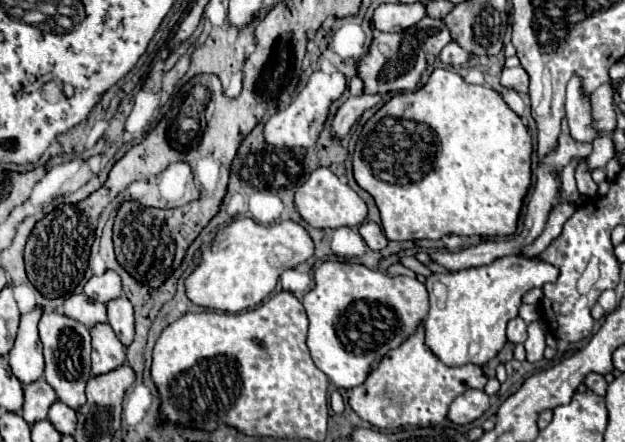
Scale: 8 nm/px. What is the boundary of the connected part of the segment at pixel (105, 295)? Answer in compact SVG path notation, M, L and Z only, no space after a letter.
M106 270L102 276L94 276L86 282L84 294L98 302L108 302L112 298L118 298L122 294L120 276L114 270Z

